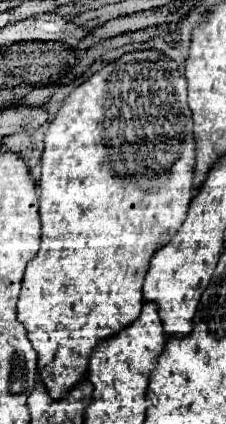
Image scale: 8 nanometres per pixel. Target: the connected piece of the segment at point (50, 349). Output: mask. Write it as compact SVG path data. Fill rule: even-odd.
M131 52L77 86L47 128L41 160L41 248L27 264L17 318L37 352L43 386L53 400L75 388L89 368L93 348L139 318L143 278L151 256L185 222L193 198L195 138L187 110L187 82L177 64L157 52Z

